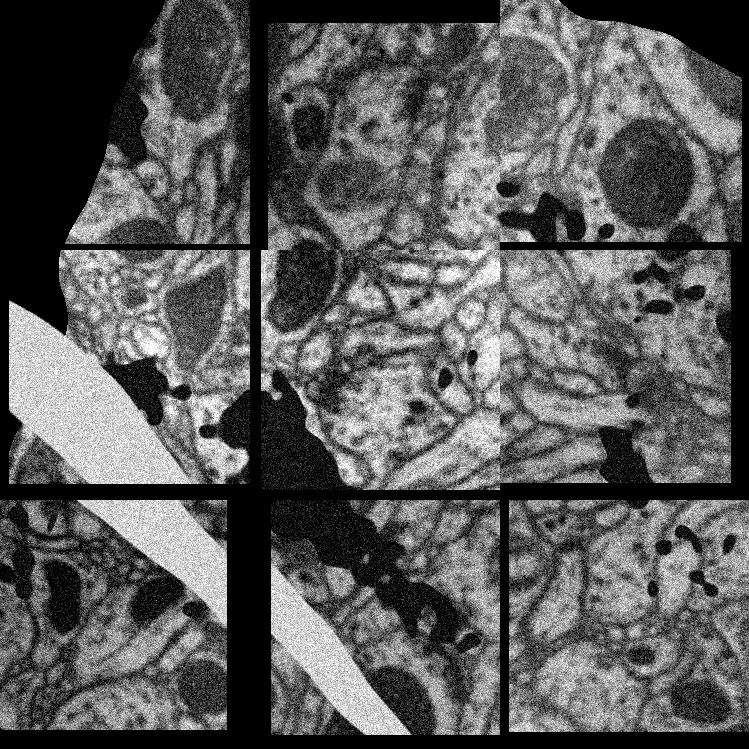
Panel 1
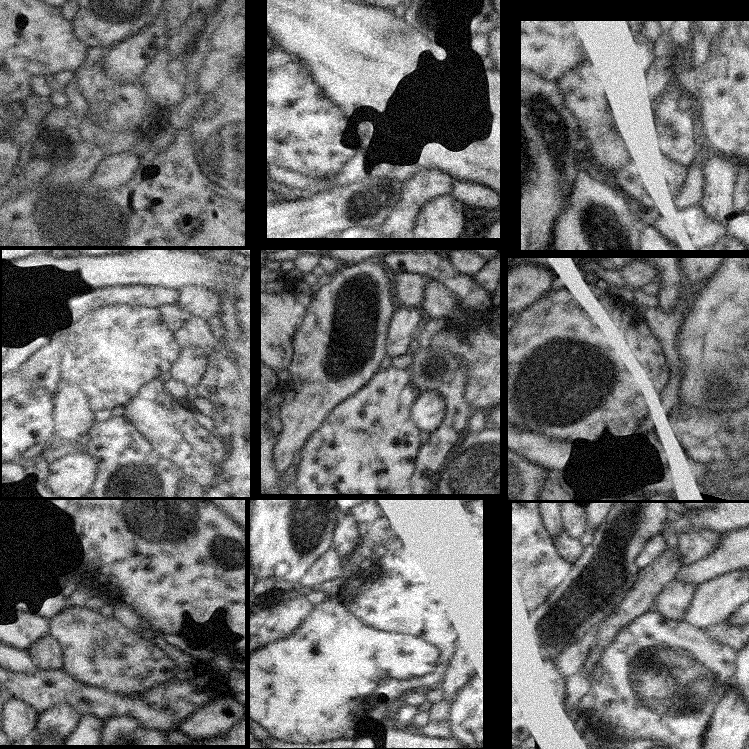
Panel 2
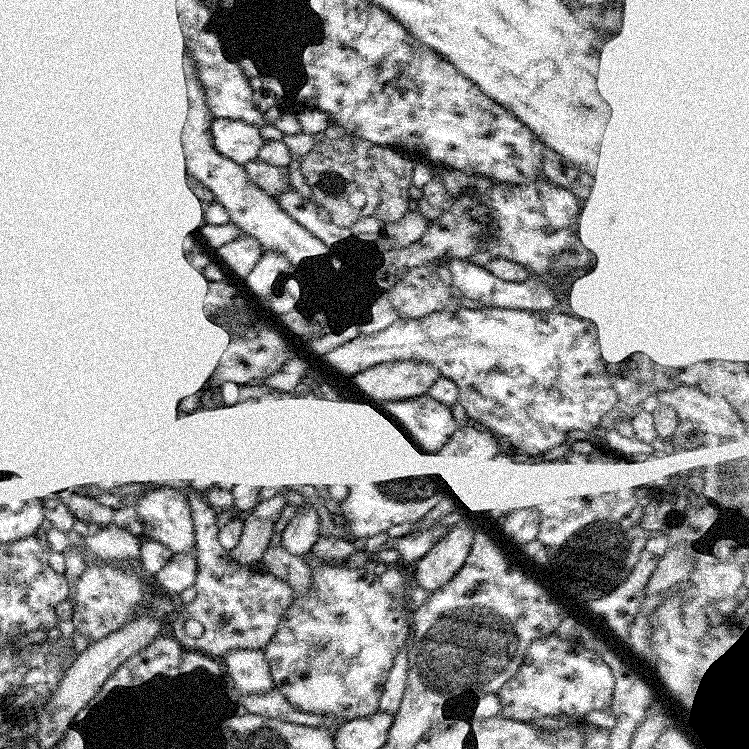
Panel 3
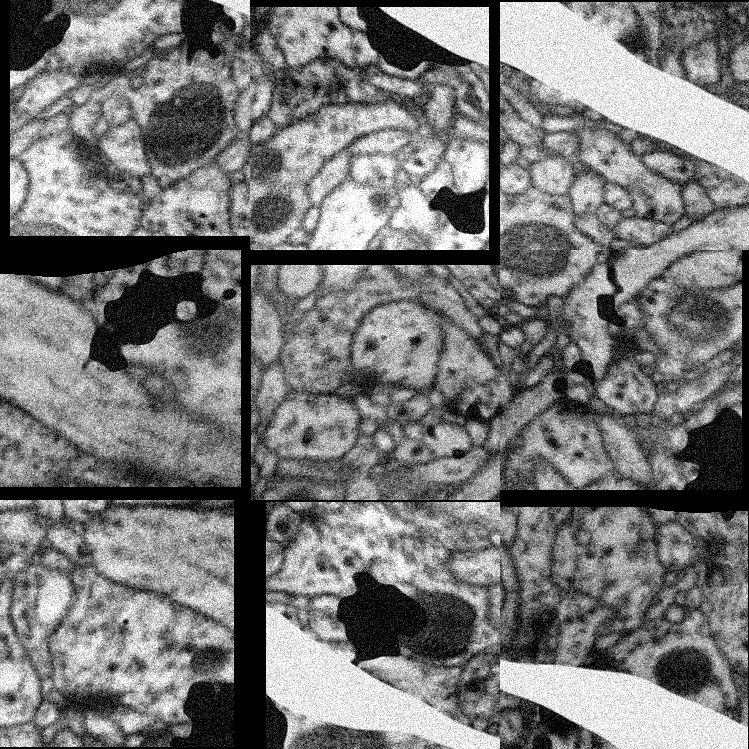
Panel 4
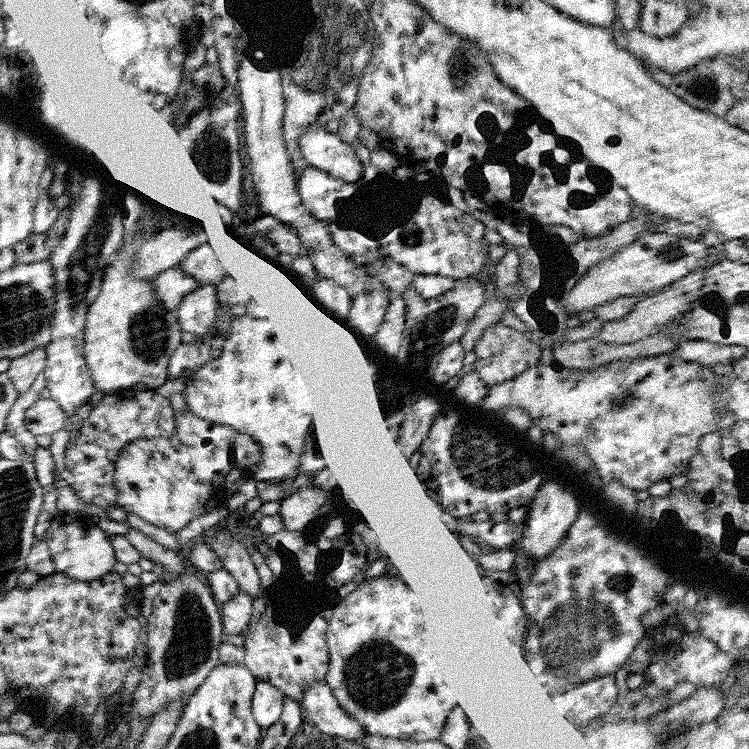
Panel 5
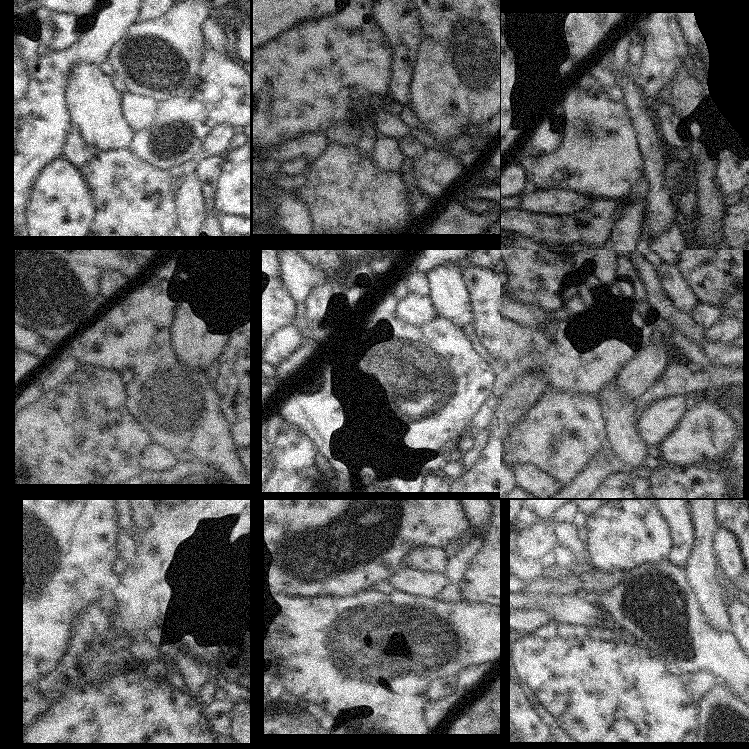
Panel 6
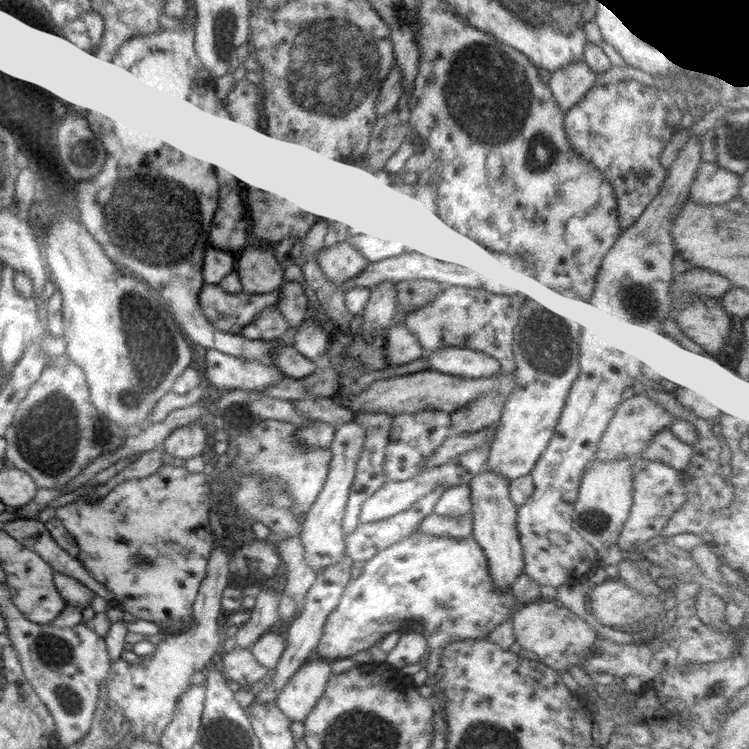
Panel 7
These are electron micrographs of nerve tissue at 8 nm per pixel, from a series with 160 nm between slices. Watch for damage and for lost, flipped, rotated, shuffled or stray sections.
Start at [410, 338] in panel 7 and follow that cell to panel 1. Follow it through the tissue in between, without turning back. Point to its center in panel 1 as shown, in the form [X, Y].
[505, 344]

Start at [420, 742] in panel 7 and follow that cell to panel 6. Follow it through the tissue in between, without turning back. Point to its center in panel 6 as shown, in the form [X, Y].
[563, 433]

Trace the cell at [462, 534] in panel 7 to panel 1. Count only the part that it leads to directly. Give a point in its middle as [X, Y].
[562, 530]

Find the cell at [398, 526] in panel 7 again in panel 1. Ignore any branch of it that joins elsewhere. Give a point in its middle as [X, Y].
[450, 522]

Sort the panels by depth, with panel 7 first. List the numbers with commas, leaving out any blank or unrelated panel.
7, 1, 2, 5, 3, 4, 6

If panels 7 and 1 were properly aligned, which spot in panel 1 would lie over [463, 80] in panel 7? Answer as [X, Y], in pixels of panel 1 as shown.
[628, 152]

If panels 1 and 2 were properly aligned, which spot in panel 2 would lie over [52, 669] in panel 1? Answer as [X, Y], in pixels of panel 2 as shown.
[283, 408]

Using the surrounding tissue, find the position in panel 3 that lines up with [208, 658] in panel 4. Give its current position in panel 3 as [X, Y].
[404, 79]

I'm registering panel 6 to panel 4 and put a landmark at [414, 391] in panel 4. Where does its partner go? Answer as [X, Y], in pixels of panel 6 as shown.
[536, 512]

